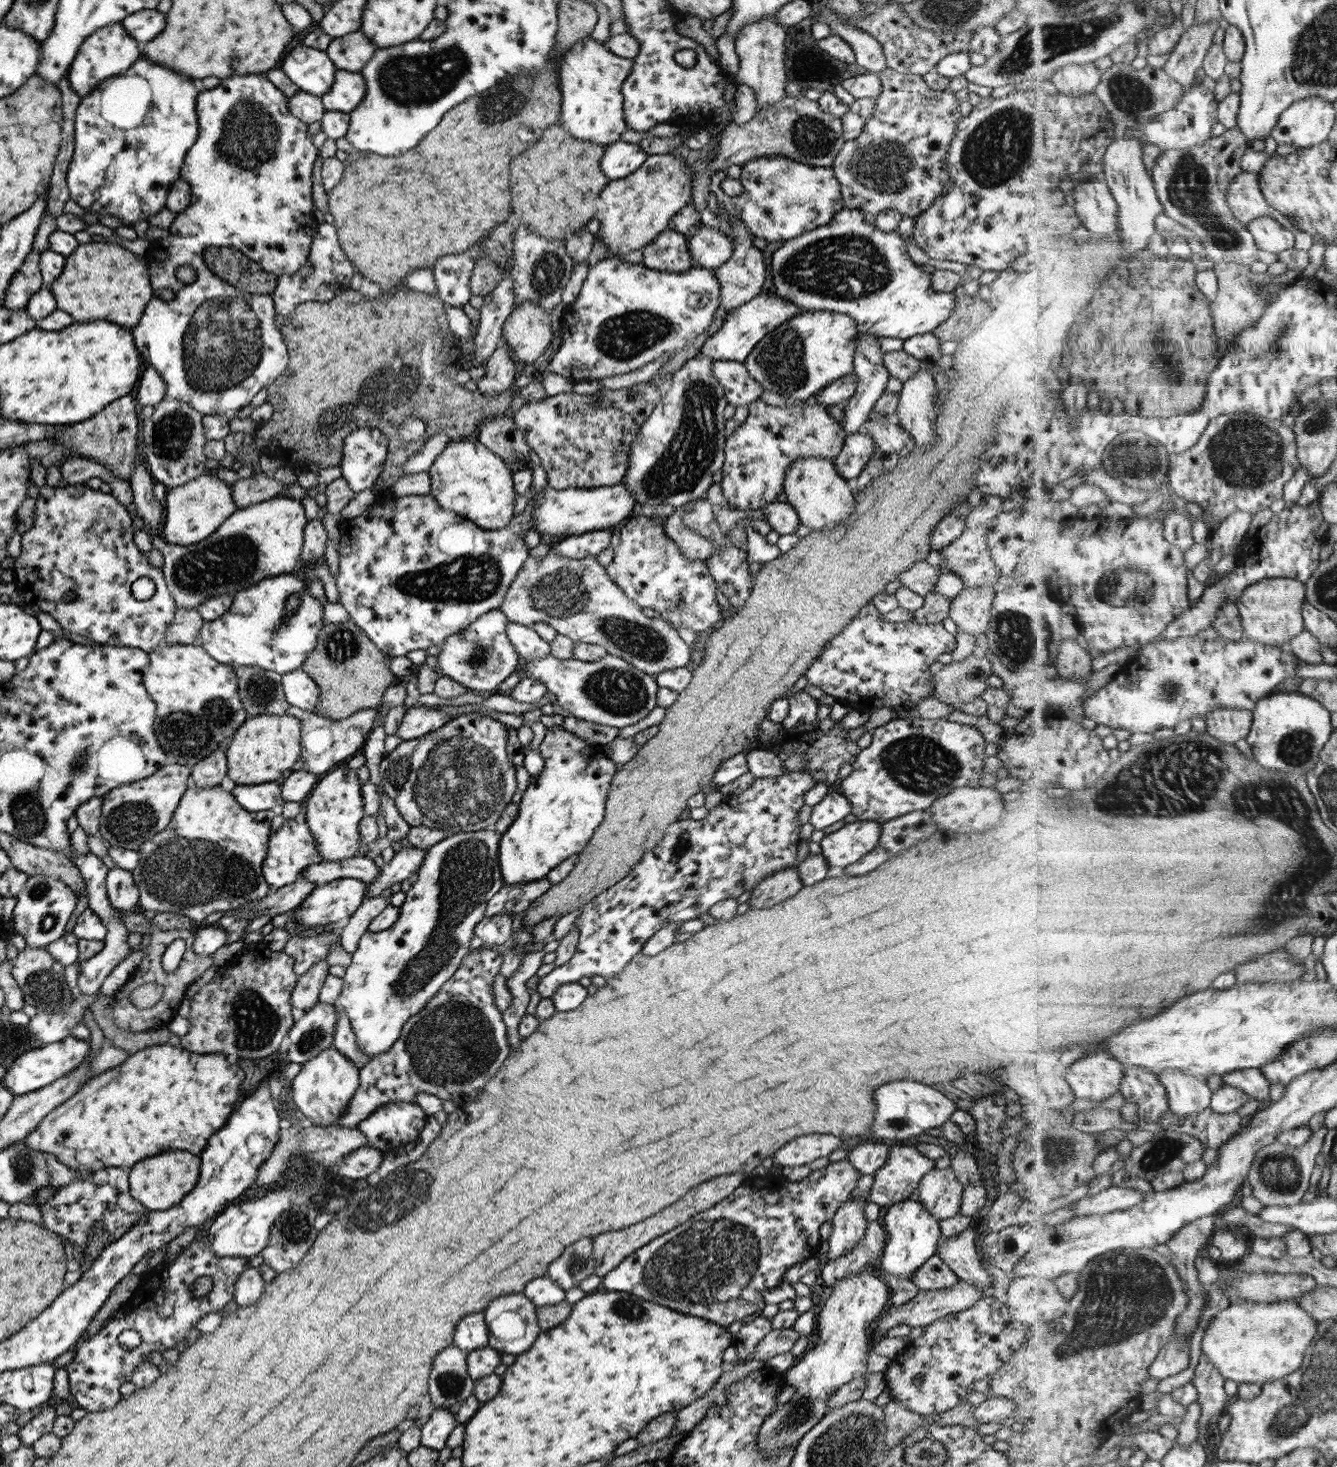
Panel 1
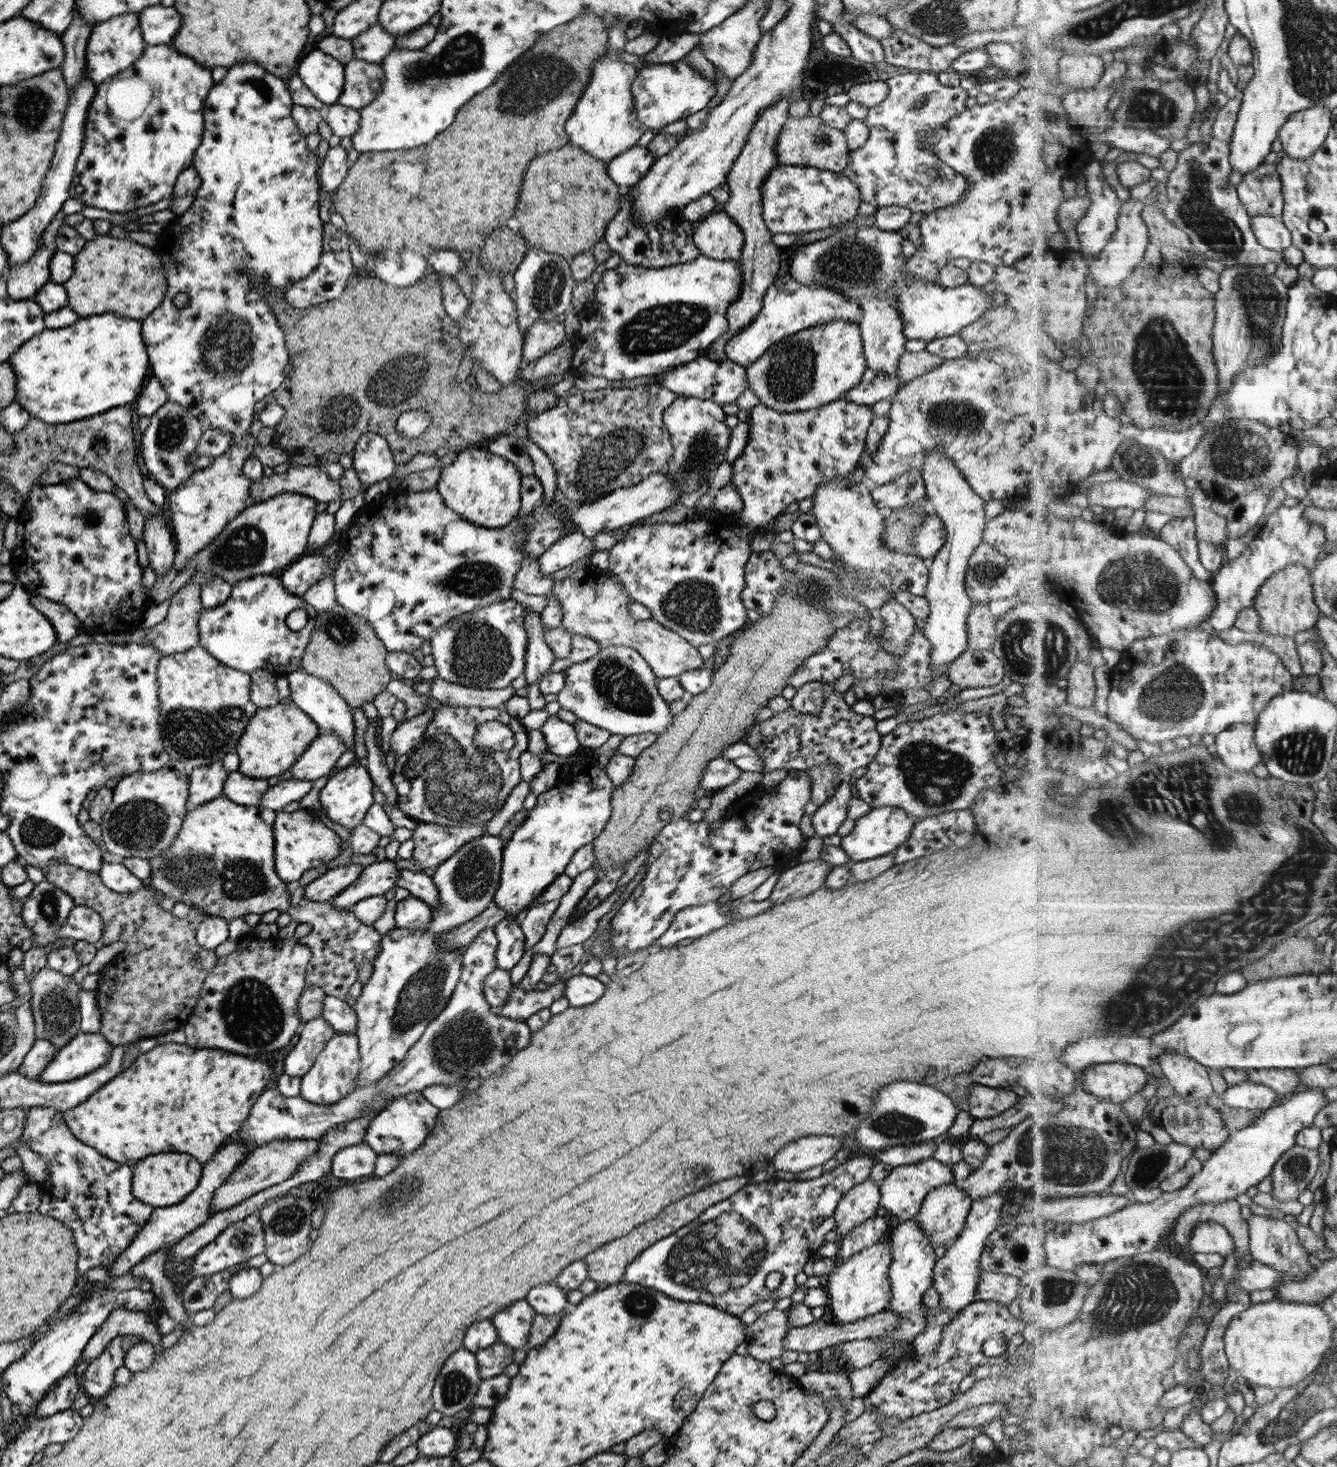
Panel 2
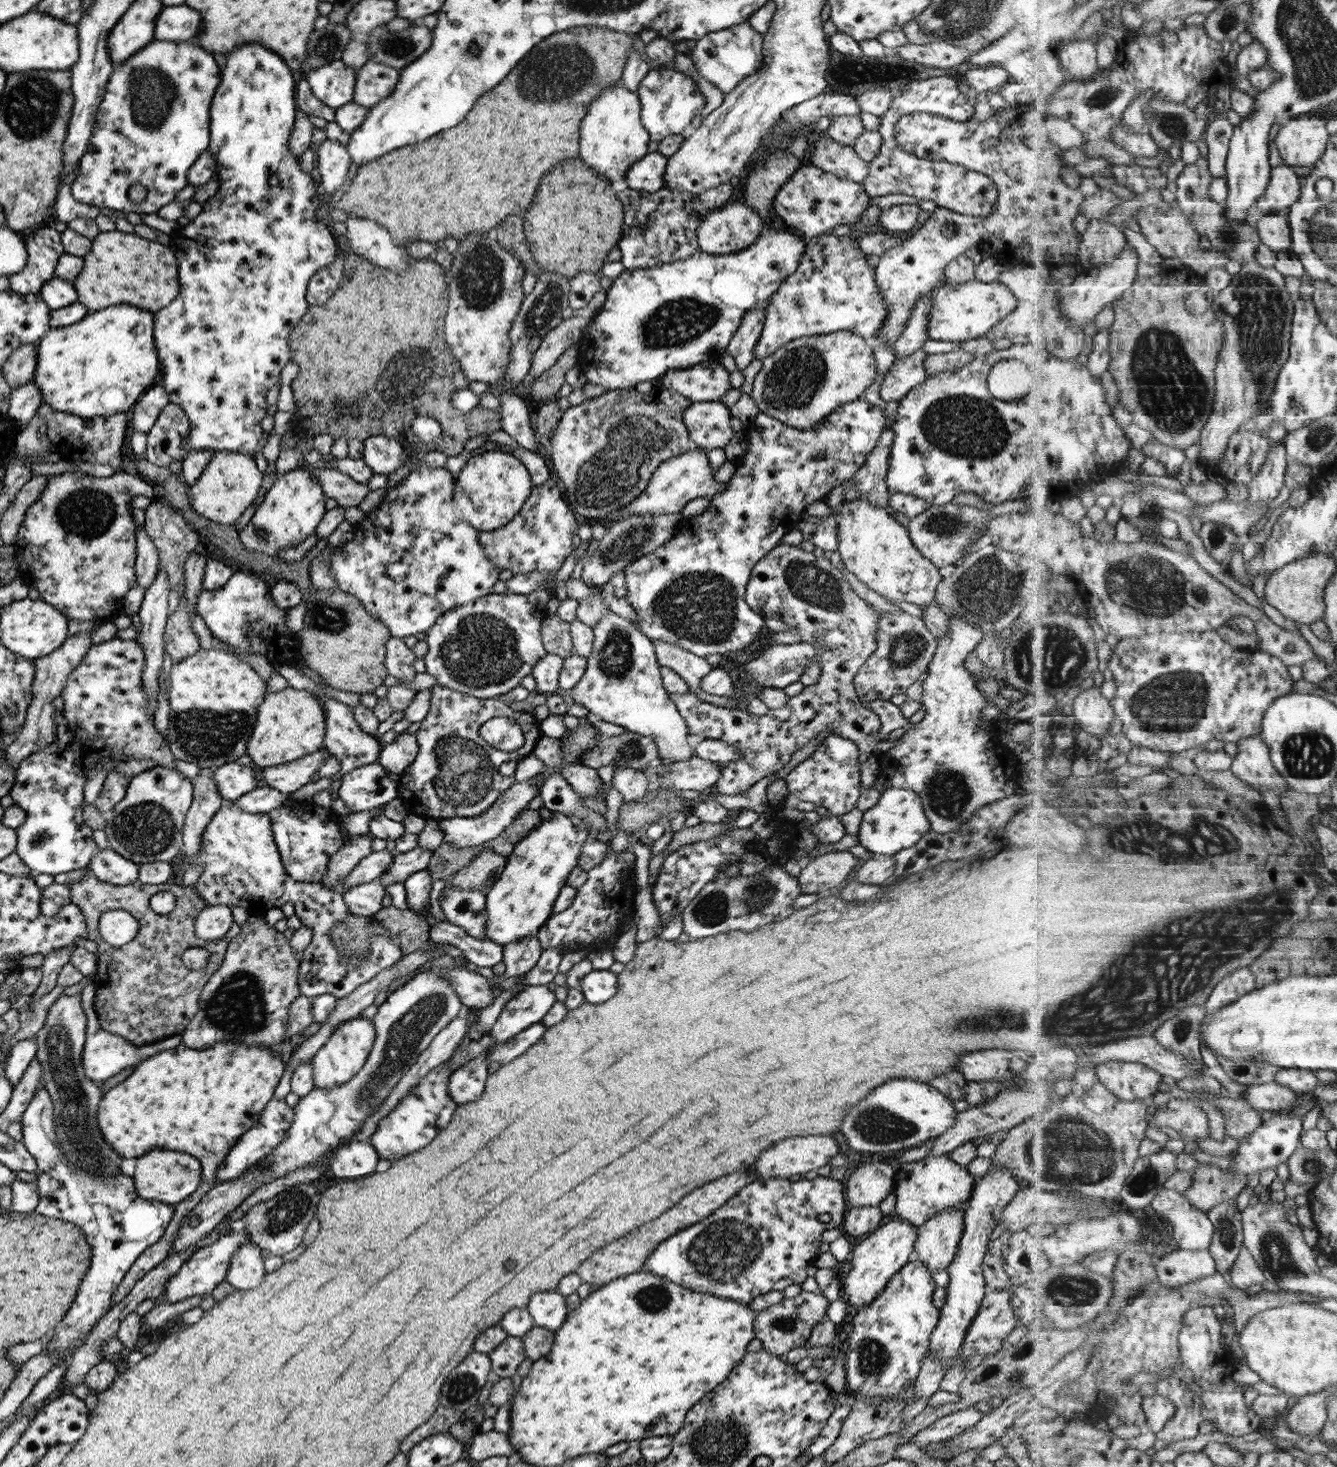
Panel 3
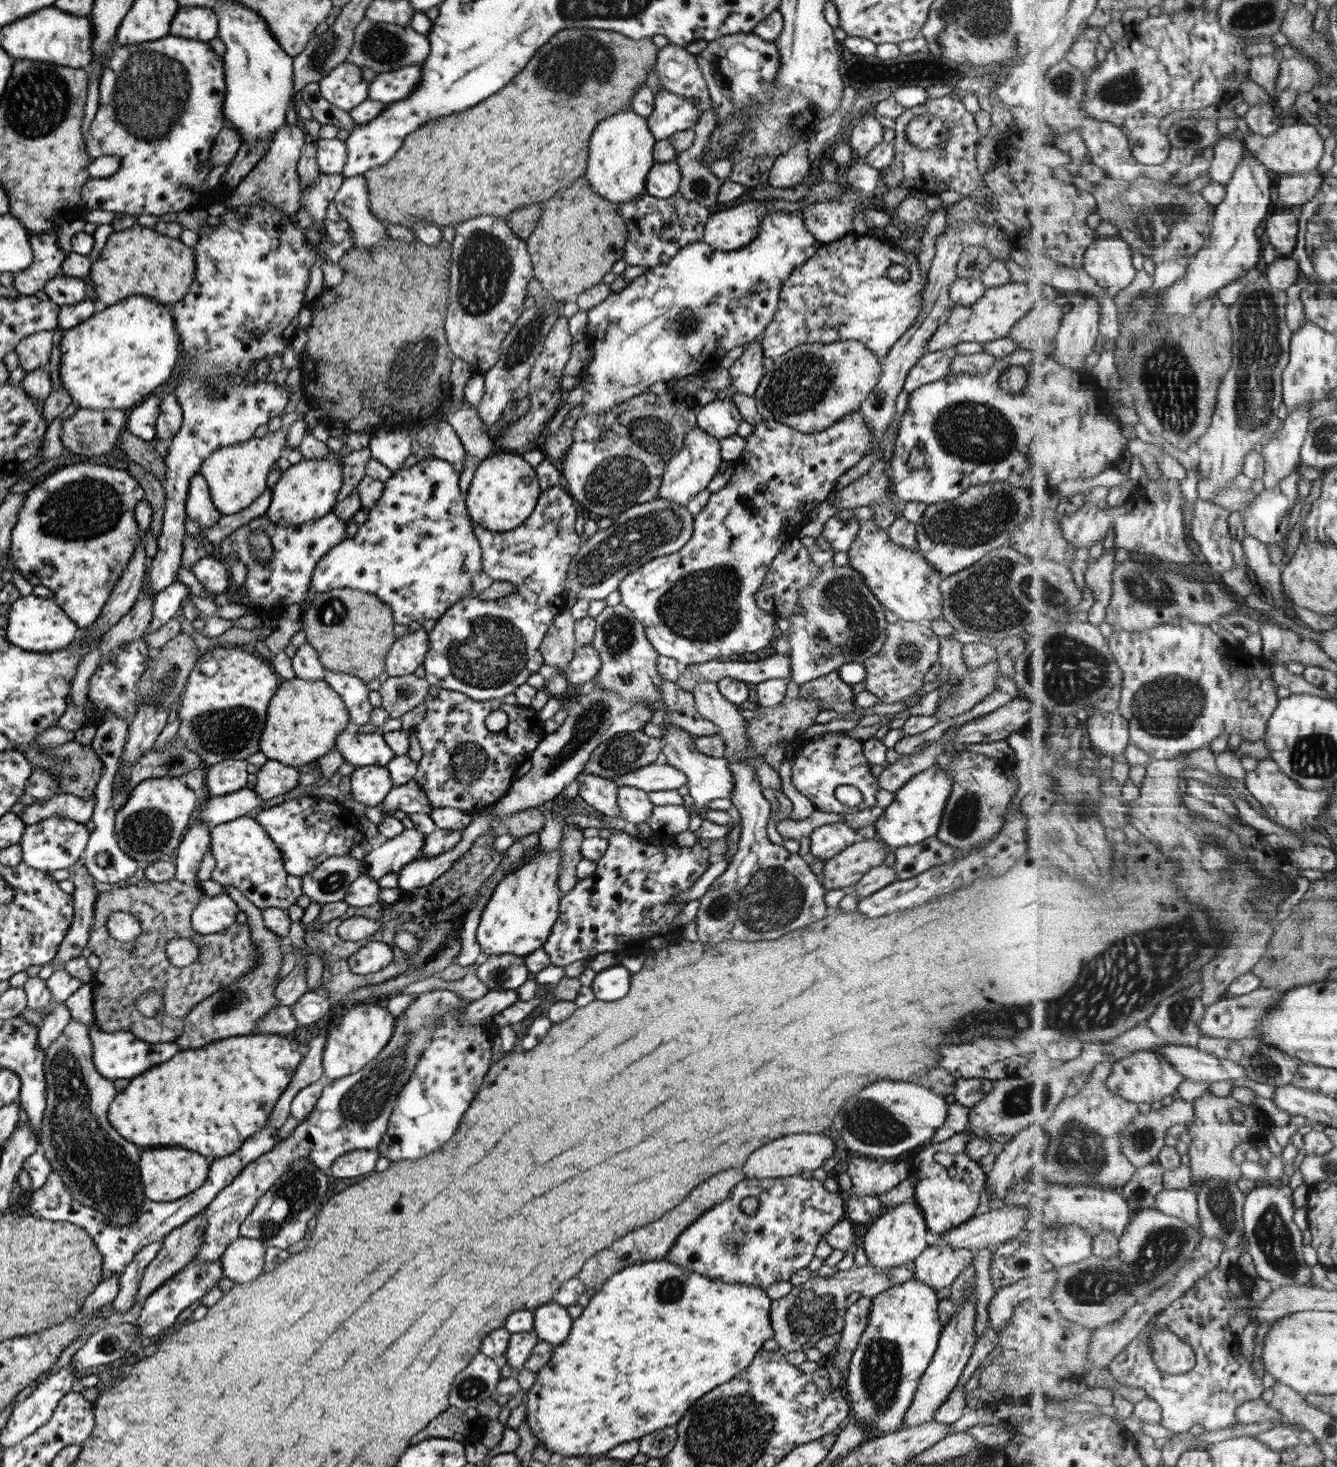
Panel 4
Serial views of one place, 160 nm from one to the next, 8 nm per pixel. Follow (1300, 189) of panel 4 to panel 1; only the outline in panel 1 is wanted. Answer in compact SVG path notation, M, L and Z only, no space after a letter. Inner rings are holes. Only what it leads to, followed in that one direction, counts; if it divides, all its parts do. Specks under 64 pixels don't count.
M1243 172L1235 178L1235 182L1231 184L1229 194L1227 194L1227 203L1233 210L1233 215L1245 227L1248 227L1253 220L1270 217L1296 234L1298 230L1293 226L1293 222L1279 210L1269 205L1263 191L1261 191L1259 180L1261 180L1260 173Z

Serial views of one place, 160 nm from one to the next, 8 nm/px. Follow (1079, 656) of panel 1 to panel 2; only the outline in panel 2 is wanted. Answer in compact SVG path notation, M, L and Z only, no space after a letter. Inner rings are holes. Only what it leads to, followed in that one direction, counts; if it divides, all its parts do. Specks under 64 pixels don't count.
M1079 660L1064 685L1068 692L1068 703L1077 708L1093 708L1095 706L1094 668L1087 661Z

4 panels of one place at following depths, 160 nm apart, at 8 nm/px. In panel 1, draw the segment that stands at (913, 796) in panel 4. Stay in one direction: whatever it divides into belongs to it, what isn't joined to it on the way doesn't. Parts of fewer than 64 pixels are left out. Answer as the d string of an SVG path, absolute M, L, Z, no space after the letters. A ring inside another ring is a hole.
M856 820L819 840L821 855L828 868L844 868L878 845L881 821Z

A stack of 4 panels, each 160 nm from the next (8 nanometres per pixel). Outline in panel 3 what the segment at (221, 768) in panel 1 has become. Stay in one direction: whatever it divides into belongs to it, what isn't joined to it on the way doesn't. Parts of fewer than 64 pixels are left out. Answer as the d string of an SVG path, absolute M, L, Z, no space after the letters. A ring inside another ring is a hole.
M201 769L190 782L192 784L192 801L182 824L183 857L190 859L200 851L200 834L213 813L224 801L217 792L213 782L214 769Z

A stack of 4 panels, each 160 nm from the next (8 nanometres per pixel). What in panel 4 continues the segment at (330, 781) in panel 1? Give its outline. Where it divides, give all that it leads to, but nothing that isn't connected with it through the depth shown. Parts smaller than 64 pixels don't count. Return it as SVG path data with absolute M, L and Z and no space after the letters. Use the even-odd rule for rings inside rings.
M356 767L350 774L350 795L367 807L376 806L391 790L392 783L385 767Z

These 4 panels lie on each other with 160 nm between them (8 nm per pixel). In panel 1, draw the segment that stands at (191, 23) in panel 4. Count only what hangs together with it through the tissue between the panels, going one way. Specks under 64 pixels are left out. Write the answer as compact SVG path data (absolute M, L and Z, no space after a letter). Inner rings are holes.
M154 8L139 10L126 16L121 20L120 25L138 44L146 43L157 36L161 28L165 26L164 13L157 12Z

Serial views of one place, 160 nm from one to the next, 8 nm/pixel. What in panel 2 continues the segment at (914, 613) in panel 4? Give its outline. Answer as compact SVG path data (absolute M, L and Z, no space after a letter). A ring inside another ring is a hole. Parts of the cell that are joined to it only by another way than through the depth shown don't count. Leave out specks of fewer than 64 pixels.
M833 477L821 481L812 494L813 506L808 510L814 518L820 539L829 545L833 554L846 565L863 573L876 586L890 587L893 574L899 574L899 588L915 596L923 596L928 579L928 567L924 560L912 553L899 554L882 544L883 517L871 500L870 490L875 486L866 478L851 483L849 477Z

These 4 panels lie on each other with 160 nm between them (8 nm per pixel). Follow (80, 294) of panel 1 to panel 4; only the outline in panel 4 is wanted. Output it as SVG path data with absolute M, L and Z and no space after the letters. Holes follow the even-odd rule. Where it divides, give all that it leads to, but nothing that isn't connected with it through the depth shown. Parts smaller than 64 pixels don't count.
M138 224L114 232L106 238L99 256L91 264L88 276L98 307L111 306L129 296L145 296L159 304L171 306L181 300L193 282L194 253L179 238L155 233Z

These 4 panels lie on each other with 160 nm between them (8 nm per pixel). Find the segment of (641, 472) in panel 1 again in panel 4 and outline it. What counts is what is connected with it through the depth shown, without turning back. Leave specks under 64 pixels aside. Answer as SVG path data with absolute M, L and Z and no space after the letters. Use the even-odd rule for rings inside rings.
M713 399L697 408L696 427L713 437L715 441L735 434L737 425L742 421L735 404L729 399Z

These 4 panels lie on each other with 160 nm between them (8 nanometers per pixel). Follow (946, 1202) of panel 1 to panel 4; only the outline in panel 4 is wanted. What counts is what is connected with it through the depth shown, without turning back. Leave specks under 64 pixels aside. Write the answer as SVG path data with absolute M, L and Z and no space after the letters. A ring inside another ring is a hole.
M941 1239L926 1248L913 1260L913 1277L929 1285L933 1291L954 1281L954 1278L972 1262L974 1252L963 1248L947 1248Z

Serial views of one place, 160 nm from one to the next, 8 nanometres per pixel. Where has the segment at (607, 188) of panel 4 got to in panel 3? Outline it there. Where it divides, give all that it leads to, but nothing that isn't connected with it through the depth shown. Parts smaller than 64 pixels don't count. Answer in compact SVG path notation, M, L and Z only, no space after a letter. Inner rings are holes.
M620 82L602 88L598 95L586 106L586 111L579 122L579 156L591 172L595 170L597 176L607 180L615 188L625 188L625 174L631 168L631 164L641 160L647 153L647 143L650 141L648 132L641 126L638 96L624 87Z

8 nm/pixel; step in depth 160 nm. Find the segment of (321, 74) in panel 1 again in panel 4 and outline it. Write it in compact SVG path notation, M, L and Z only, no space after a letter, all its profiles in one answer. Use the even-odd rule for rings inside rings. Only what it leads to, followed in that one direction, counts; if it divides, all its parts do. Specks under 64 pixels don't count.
M351 62L338 64L317 83L321 98L344 111L367 99L368 83L361 77L361 69Z

